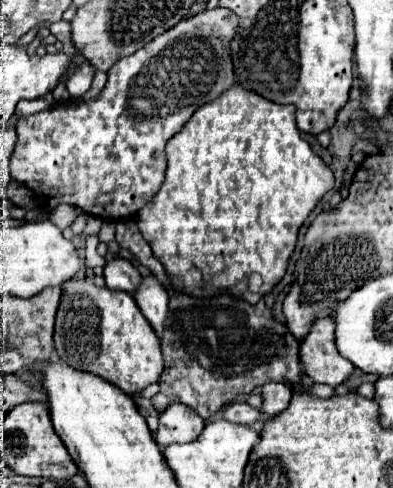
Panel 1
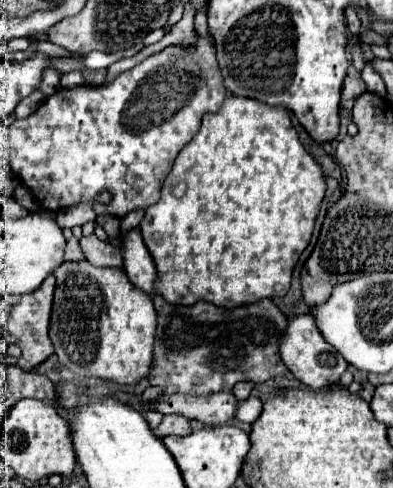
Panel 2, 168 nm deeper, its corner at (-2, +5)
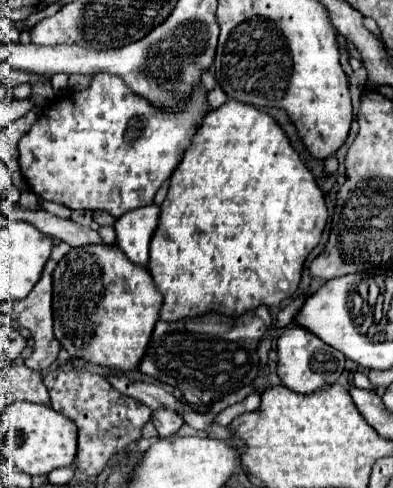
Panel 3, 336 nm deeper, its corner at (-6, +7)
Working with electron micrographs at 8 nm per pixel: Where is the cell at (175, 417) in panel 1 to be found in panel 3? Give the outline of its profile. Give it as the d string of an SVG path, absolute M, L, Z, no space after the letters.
M156 411L152 415L152 423L158 431L158 437L170 437L178 433L178 429L184 425L184 419L172 411Z

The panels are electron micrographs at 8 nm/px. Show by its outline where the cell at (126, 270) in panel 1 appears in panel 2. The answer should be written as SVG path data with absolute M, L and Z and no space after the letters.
M96 235L80 237L80 249L84 257L98 267L122 267L122 253L118 247L112 247L106 241L100 241Z

